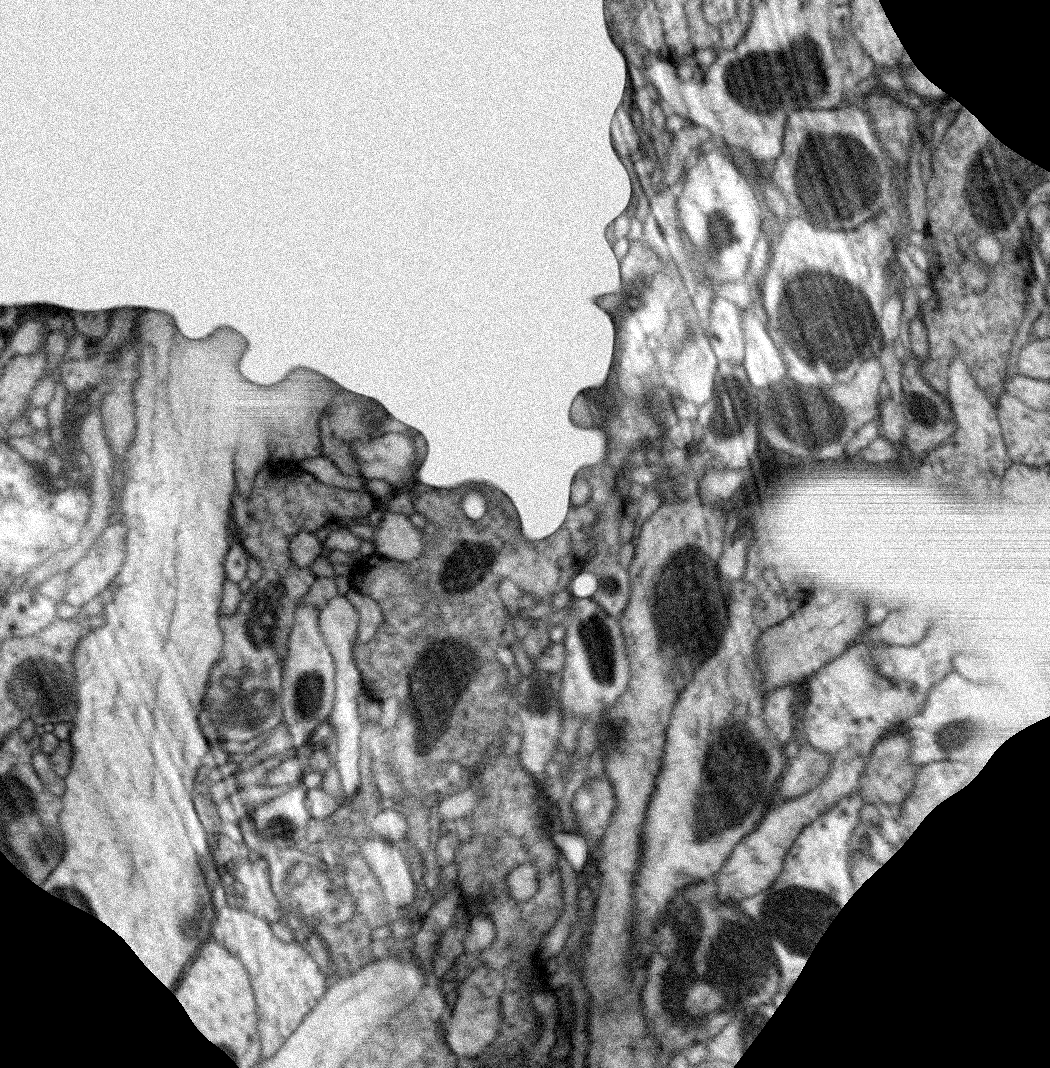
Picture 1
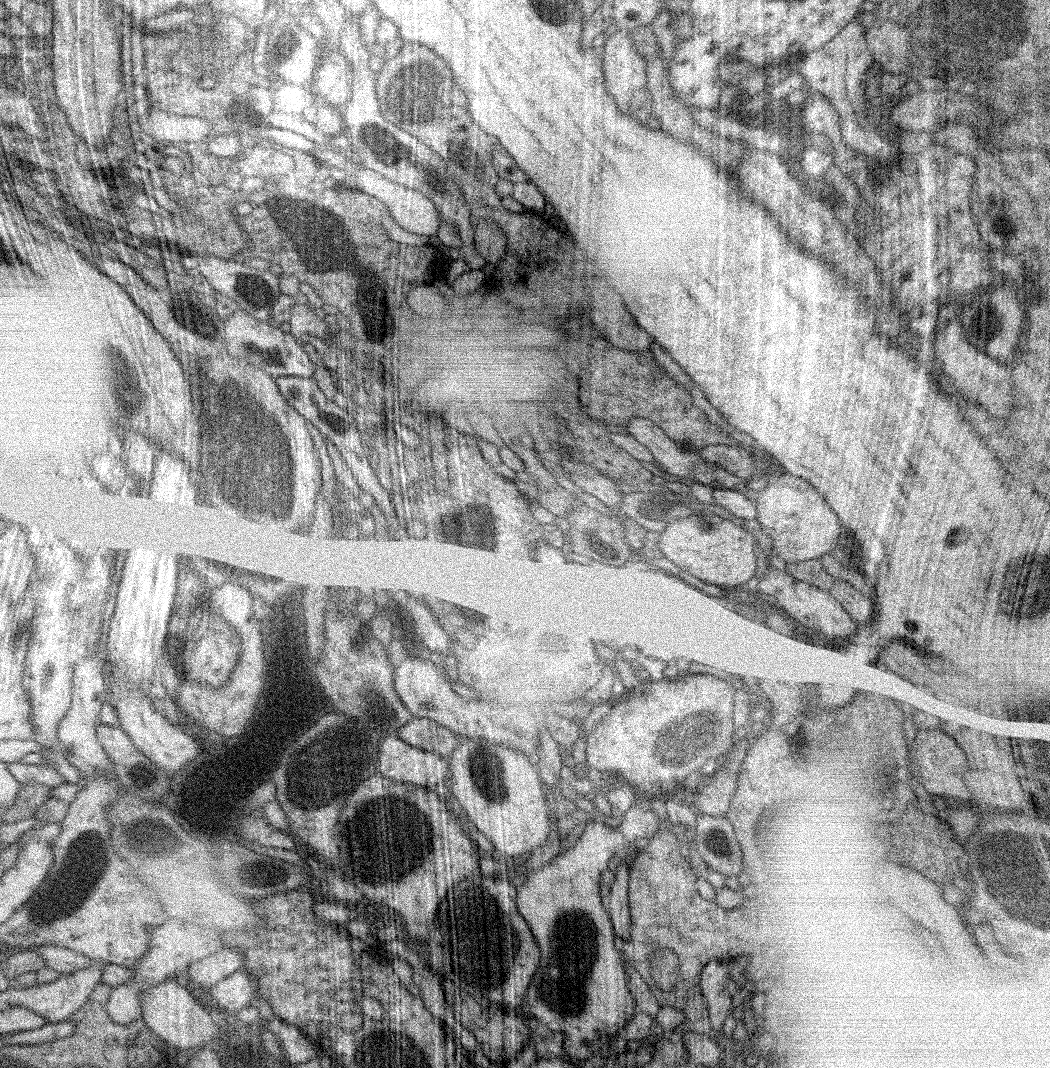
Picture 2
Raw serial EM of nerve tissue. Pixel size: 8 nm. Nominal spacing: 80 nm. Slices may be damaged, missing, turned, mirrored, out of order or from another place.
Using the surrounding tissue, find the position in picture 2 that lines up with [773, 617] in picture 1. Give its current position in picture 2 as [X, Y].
[174, 614]

